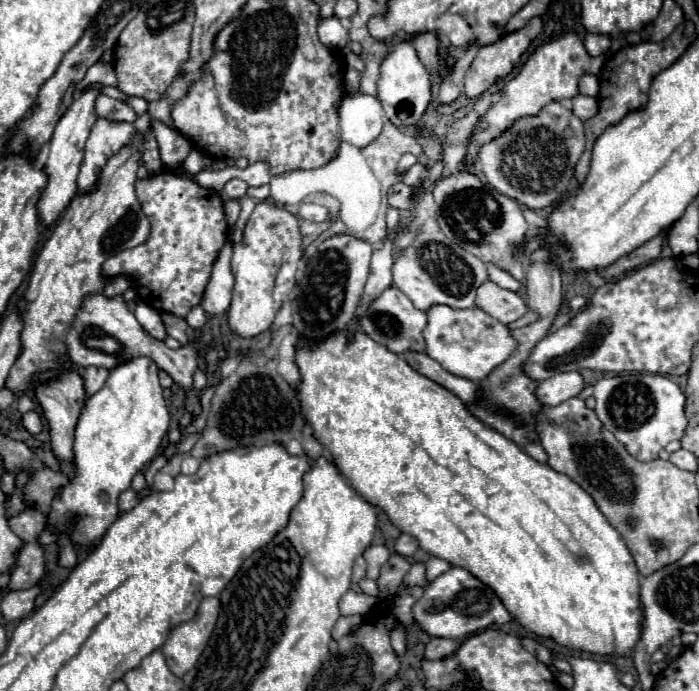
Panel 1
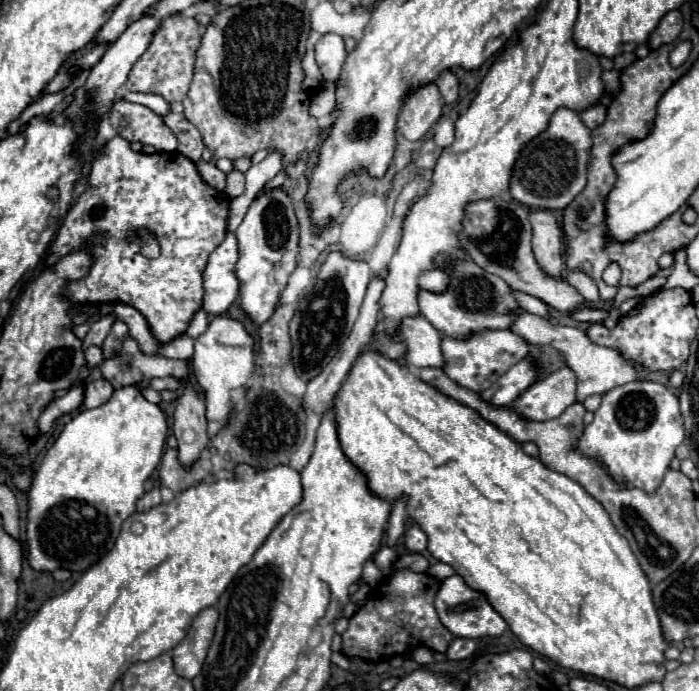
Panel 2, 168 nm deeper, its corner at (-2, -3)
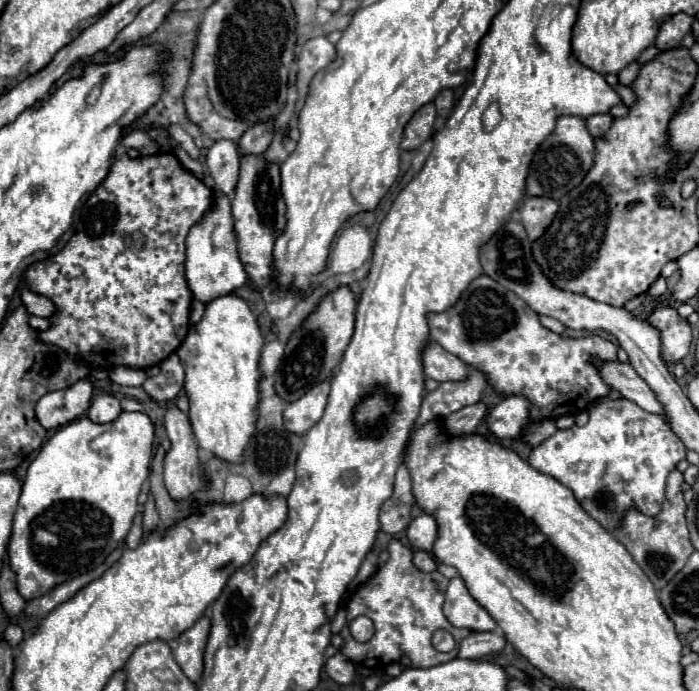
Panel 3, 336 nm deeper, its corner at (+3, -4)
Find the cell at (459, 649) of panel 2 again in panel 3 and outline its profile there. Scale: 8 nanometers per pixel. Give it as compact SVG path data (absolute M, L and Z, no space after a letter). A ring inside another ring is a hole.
M471 633L459 645L459 659L479 659L489 653L499 653L505 647L505 637L499 633Z

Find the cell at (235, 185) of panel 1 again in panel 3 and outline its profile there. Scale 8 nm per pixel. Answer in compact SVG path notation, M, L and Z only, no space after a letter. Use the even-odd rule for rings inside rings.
M215 141L209 147L207 153L207 169L215 181L213 191L221 195L231 195L237 187L239 179L239 167L241 167L241 157L237 153L237 145L233 141Z

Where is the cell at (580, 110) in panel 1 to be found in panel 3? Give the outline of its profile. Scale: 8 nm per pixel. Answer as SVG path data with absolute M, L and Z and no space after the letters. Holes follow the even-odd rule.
M601 113L601 115L587 117L585 125L587 125L587 129L589 129L589 133L593 137L599 137L599 135L603 135L611 127L611 121L613 121L613 117L609 113Z

